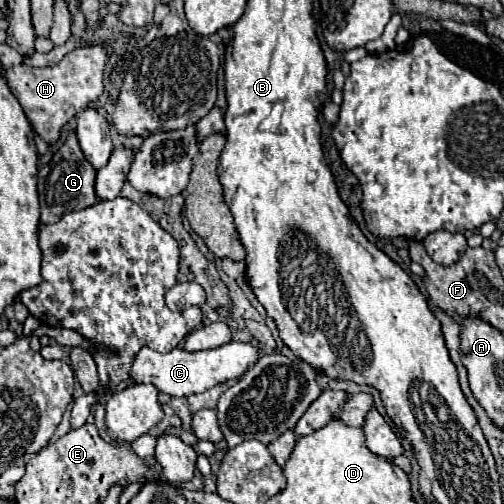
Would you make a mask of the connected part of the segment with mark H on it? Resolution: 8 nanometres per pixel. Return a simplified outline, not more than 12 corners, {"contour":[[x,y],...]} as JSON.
{"contour":[[105,48],[5,72],[33,130],[55,144],[105,90]]}

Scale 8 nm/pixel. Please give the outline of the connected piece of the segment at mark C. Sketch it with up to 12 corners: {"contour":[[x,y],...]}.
{"contour":[[253,344],[167,354],[143,346],[129,380],[173,398],[239,378],[259,358]]}

